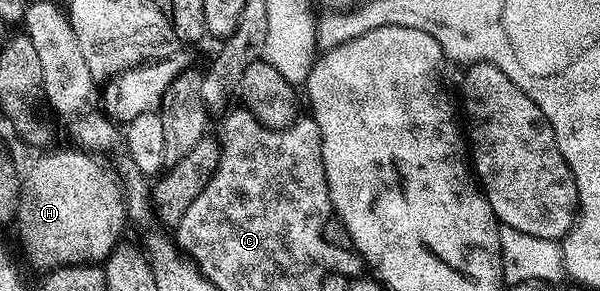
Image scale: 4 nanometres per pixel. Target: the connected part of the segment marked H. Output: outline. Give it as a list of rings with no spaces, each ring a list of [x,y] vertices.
[[[86,150],[74,152],[50,152],[42,156],[21,177],[20,195],[16,209],[16,225],[22,235],[22,248],[34,268],[53,270],[69,264],[101,265],[110,251],[123,239],[122,231],[128,225],[126,198],[122,185],[101,164],[97,155]]]

